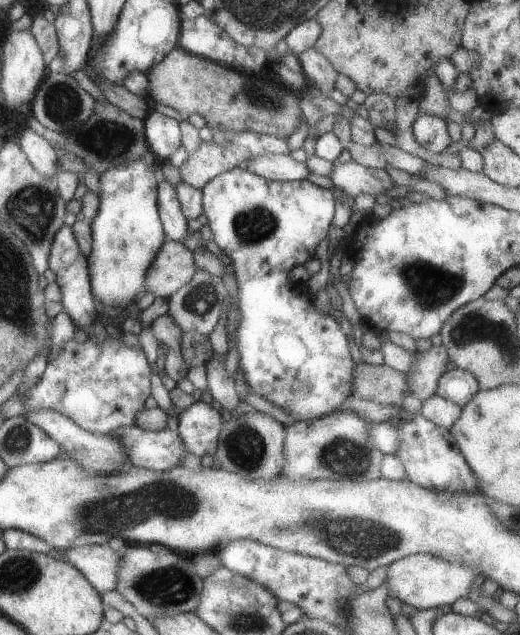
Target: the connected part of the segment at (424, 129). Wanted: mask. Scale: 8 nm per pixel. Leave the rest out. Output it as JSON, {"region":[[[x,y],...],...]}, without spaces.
{"region":[[[430,114],[419,115],[413,126],[418,144],[427,151],[441,154],[452,144],[445,120]]]}

